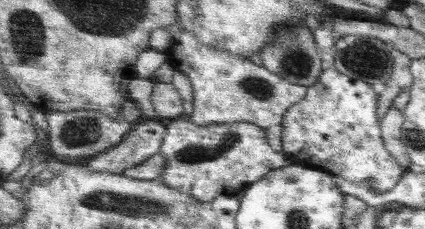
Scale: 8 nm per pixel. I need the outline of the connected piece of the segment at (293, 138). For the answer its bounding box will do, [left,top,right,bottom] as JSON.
[282,67,404,193]

